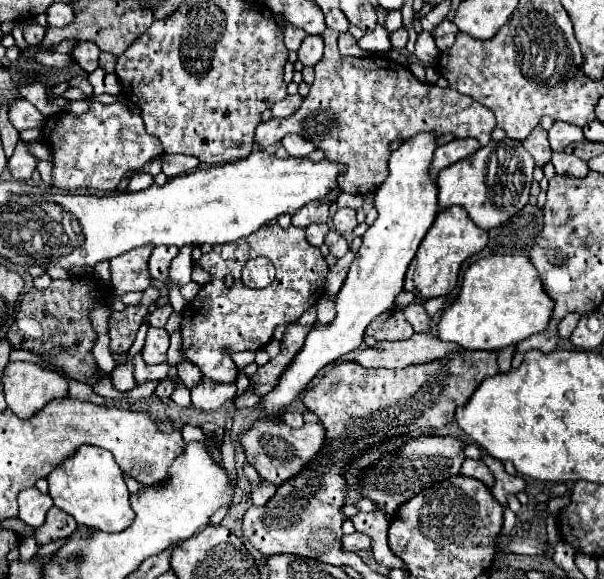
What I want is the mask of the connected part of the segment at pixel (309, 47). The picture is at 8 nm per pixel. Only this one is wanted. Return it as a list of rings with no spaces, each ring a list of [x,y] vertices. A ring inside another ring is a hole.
[[[306,36],[298,50],[298,60],[304,66],[314,66],[322,58],[322,50],[324,50],[322,36]]]

